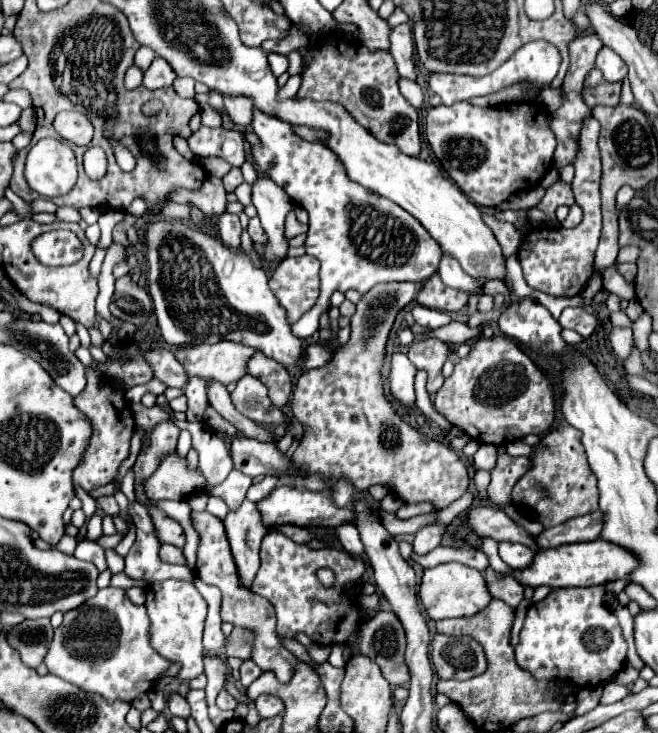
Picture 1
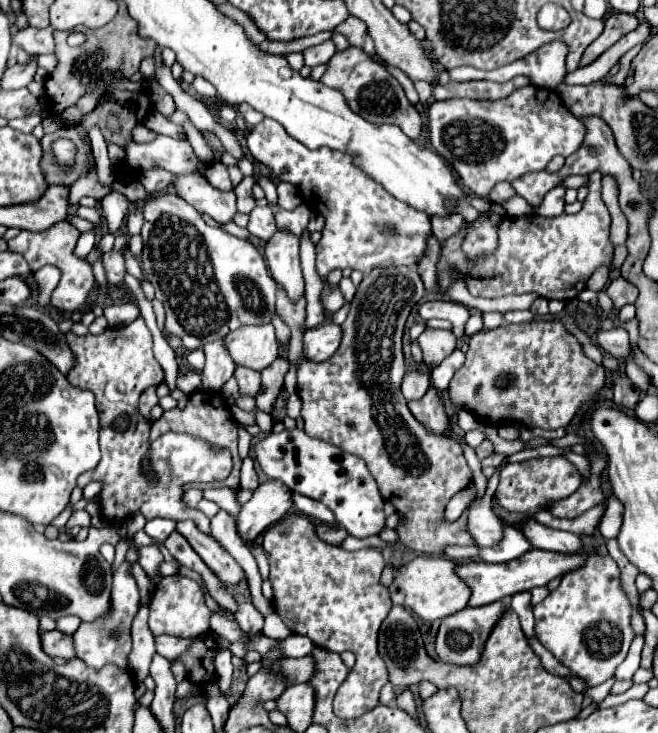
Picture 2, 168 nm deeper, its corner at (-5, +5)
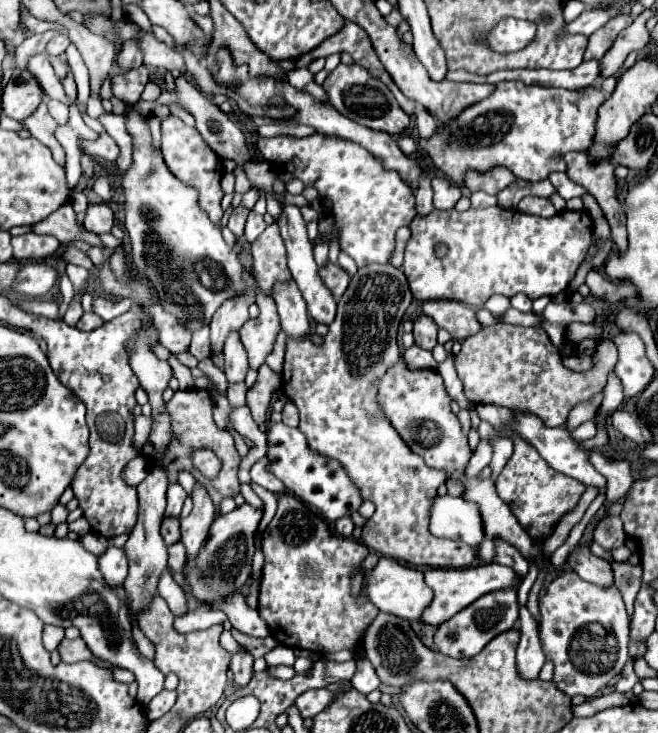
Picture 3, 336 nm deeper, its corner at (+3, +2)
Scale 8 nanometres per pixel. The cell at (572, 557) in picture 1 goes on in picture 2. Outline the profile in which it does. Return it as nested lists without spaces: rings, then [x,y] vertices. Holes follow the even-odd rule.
[[[529,549],[525,555],[521,555],[521,559],[513,559],[513,563],[467,563],[457,567],[457,575],[461,579],[465,579],[473,591],[471,599],[469,599],[469,607],[479,607],[479,605],[487,605],[493,601],[499,601],[503,597],[521,593],[521,591],[531,591],[533,587],[541,587],[547,585],[549,581],[567,575],[569,571],[577,571],[581,569],[581,565],[587,563],[587,559],[591,557],[591,553],[595,551],[581,551],[581,555],[561,555],[555,551],[541,551],[541,549]]]

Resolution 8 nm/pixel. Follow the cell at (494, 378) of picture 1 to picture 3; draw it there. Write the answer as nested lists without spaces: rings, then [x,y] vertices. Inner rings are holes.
[[[485,326],[475,336],[463,340],[461,352],[455,356],[455,370],[463,382],[463,392],[473,404],[497,404],[511,410],[533,412],[545,426],[561,426],[575,404],[589,400],[607,384],[607,374],[615,368],[617,348],[605,338],[597,346],[593,368],[589,372],[573,372],[563,366],[559,350],[551,344],[543,328],[531,326]]]

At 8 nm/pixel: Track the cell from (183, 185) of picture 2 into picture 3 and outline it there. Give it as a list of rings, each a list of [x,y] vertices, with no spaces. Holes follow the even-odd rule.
[[[167,116],[161,122],[161,152],[165,158],[167,168],[177,174],[179,180],[195,186],[199,190],[199,202],[201,208],[209,214],[209,220],[213,224],[219,224],[221,216],[223,216],[223,208],[221,208],[221,198],[223,198],[223,190],[221,190],[221,178],[225,174],[221,158],[217,154],[213,154],[213,150],[209,150],[207,142],[201,138],[201,134],[197,134],[195,126],[187,126],[183,120],[179,120],[177,116]]]

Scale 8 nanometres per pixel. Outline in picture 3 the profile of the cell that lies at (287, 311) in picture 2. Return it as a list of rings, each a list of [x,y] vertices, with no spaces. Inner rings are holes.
[[[369,264],[359,268],[351,278],[349,288],[337,306],[337,318],[329,326],[323,346],[315,346],[309,340],[287,340],[285,364],[283,364],[283,392],[299,408],[299,430],[305,434],[309,448],[317,454],[325,454],[341,462],[351,482],[357,484],[363,500],[375,504],[375,514],[365,522],[361,540],[367,548],[381,552],[398,562],[409,562],[411,566],[429,568],[467,568],[475,562],[473,550],[447,538],[437,538],[429,532],[429,506],[437,496],[437,488],[445,482],[445,472],[429,468],[417,454],[409,450],[395,428],[377,410],[377,382],[393,362],[399,360],[397,328],[403,312],[411,304],[413,296],[403,270],[391,264]]]

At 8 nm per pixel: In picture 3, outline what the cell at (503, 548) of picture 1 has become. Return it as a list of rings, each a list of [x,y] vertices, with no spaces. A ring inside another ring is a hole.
[[[437,496],[429,508],[429,530],[435,536],[461,540],[469,546],[483,542],[483,524],[479,508],[459,496]]]

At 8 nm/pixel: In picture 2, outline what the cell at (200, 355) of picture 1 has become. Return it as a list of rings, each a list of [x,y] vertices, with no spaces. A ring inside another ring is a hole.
[[[273,325],[241,327],[225,337],[225,349],[235,365],[255,371],[269,367],[279,357],[279,343]]]

